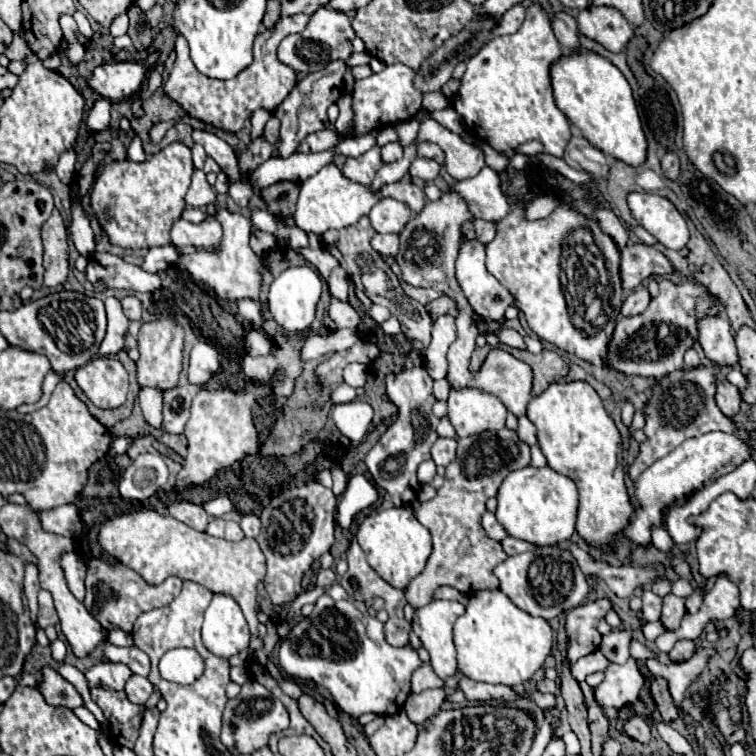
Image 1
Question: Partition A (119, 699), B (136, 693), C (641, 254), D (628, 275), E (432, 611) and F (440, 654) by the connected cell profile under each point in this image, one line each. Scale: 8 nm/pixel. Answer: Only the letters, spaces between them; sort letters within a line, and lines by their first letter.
A
B
C D
E F

